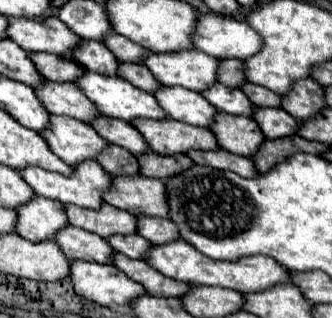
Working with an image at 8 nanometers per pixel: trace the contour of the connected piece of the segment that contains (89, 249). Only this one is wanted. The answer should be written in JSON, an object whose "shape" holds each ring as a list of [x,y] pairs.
{"shape":[[[76,226],[64,228],[60,236],[56,236],[58,246],[68,254],[70,260],[86,260],[98,264],[112,264],[116,250],[98,234],[80,230]]]}

